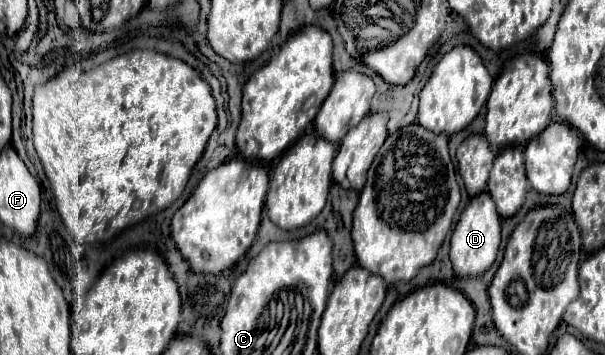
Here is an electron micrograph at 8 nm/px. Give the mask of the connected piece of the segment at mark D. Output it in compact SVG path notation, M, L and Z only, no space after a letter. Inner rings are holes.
M486 193L472 197L458 225L454 227L454 233L450 239L450 261L454 267L454 275L470 279L486 273L496 261L498 247L500 247L500 219L498 219L498 213L494 211L494 201Z

